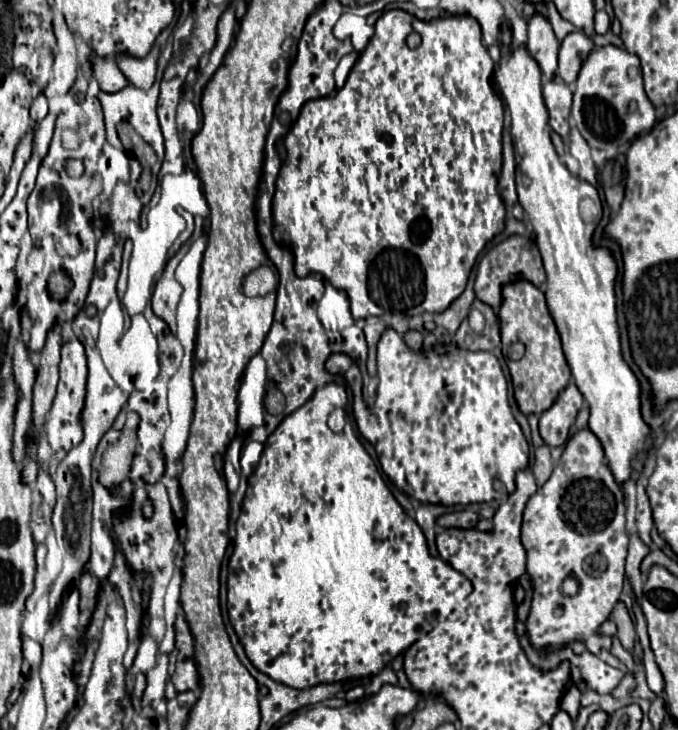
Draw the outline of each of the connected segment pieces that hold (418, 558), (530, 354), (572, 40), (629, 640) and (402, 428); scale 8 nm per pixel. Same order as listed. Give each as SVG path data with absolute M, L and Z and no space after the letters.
M334 382L318 388L312 398L300 406L296 412L288 414L278 428L268 436L264 442L264 452L260 456L258 466L254 468L252 476L248 478L248 490L242 500L242 512L236 522L236 538L234 538L234 552L228 562L227 579L227 605L230 622L234 626L234 632L244 646L244 652L248 660L258 668L260 672L268 674L272 680L280 684L288 684L290 688L310 688L312 684L322 682L342 682L342 680L356 680L356 678L368 678L372 674L378 674L386 664L392 662L394 656L408 650L420 636L428 634L438 622L444 622L448 614L454 610L456 604L460 604L470 592L472 584L466 576L456 572L450 564L444 564L440 558L432 558L428 554L426 538L420 530L420 526L410 520L400 504L394 500L392 492L388 490L384 478L380 476L374 460L362 446L360 438L356 436L350 422L346 422L344 430L340 434L334 434L328 428L328 416L336 408L346 408L348 396L346 388L338 386Z
M516 280L504 284L502 304L498 310L498 324L500 324L500 338L504 352L508 352L508 348L514 342L522 342L526 346L526 354L520 360L516 362L508 360L516 404L524 414L542 414L552 406L558 392L564 390L570 380L570 368L566 364L560 336L546 308L542 290L528 280Z
M572 32L560 42L558 52L558 74L566 84L572 84L580 72L580 64L592 52L594 42L584 32Z
M622 602L616 604L616 608L612 612L612 620L618 626L618 638L620 638L622 646L628 652L632 652L638 638L636 638L636 632L634 632L634 622L632 622L632 618L630 618L630 614L628 614L628 610L626 610L626 606Z
M386 330L378 342L378 390L376 390L376 402L374 402L374 410L370 412L370 408L366 408L366 404L360 402L360 406L356 406L356 424L362 432L364 438L368 438L378 456L380 456L380 464L384 468L384 472L388 474L388 478L406 494L410 494L412 498L416 498L418 502L428 502L428 504L444 504L444 506L454 506L454 504L472 504L472 502L490 502L490 500L506 500L512 492L514 492L514 476L518 470L524 470L528 466L528 442L524 440L524 434L518 426L518 422L514 420L510 406L508 406L508 386L506 386L506 378L502 376L502 368L498 358L492 352L470 352L470 350L462 350L458 346L454 346L454 350L442 350L438 348L436 352L414 352L410 350L402 336L398 336L394 330Z

